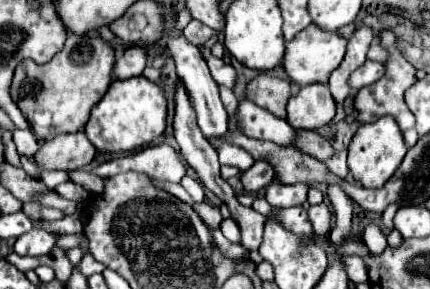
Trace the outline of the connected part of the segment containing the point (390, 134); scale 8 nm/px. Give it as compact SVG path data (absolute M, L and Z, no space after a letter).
M383 116L373 124L359 126L359 130L355 132L355 136L347 146L347 154L349 154L347 166L351 176L357 182L361 182L365 188L381 188L399 168L403 156L407 154L407 146L403 142L403 134L397 128L395 120L391 116Z

